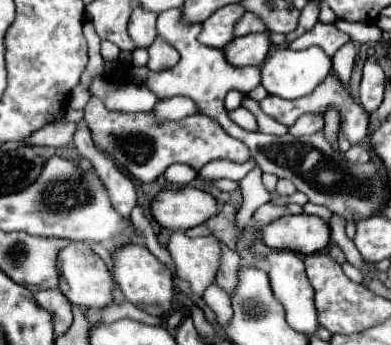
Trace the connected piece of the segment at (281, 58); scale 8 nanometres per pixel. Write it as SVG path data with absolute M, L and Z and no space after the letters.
M309 47L303 51L291 51L291 49L279 49L273 51L273 55L263 63L261 67L261 85L269 94L277 95L285 99L299 99L303 95L313 93L313 89L331 73L331 57L325 55L321 47Z

